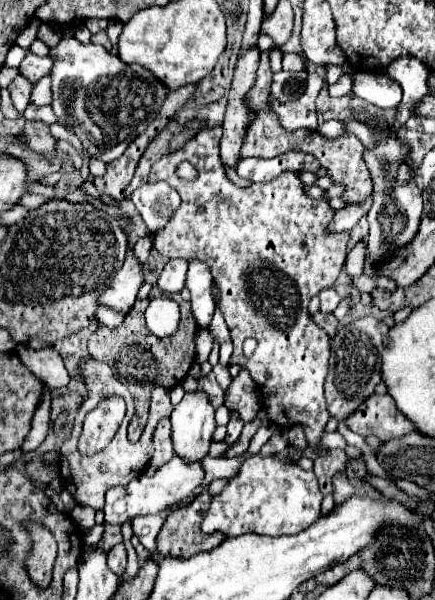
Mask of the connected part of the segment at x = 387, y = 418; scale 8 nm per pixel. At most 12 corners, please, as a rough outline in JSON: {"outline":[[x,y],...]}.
{"outline":[[389,395],[367,397],[345,425],[363,437],[403,437],[411,423]]}

